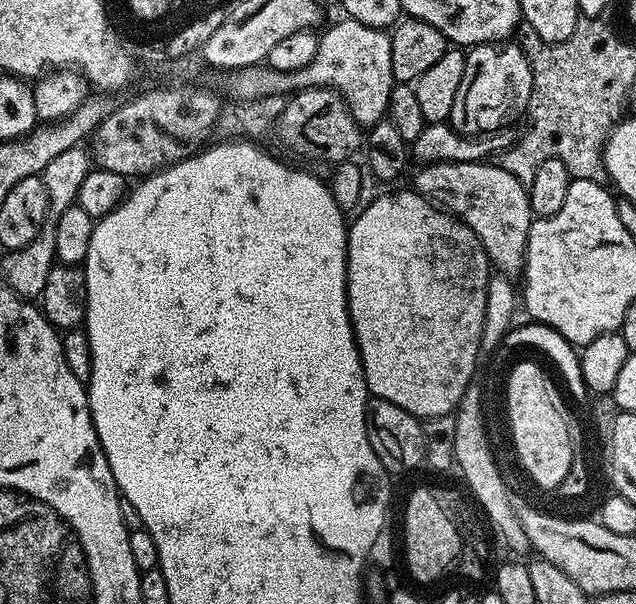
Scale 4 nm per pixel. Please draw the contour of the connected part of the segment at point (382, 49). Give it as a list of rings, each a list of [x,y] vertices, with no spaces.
[[[344,18],[341,24],[334,25],[328,33],[320,36],[316,59],[311,65],[310,73],[316,79],[313,81],[319,82],[323,87],[352,96],[346,100],[346,107],[353,119],[360,126],[373,126],[385,119],[388,100],[392,96],[394,81],[391,53],[392,38],[387,31]]]

